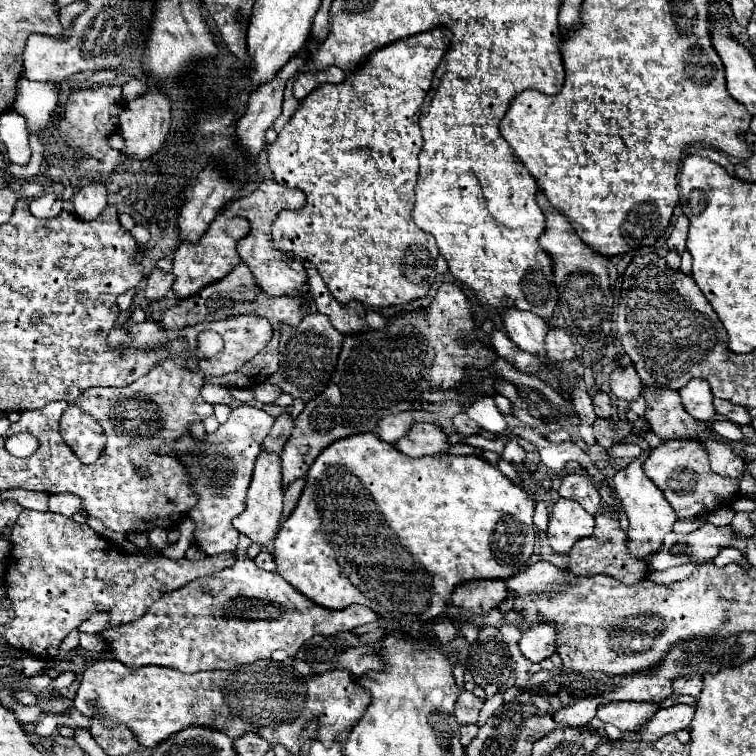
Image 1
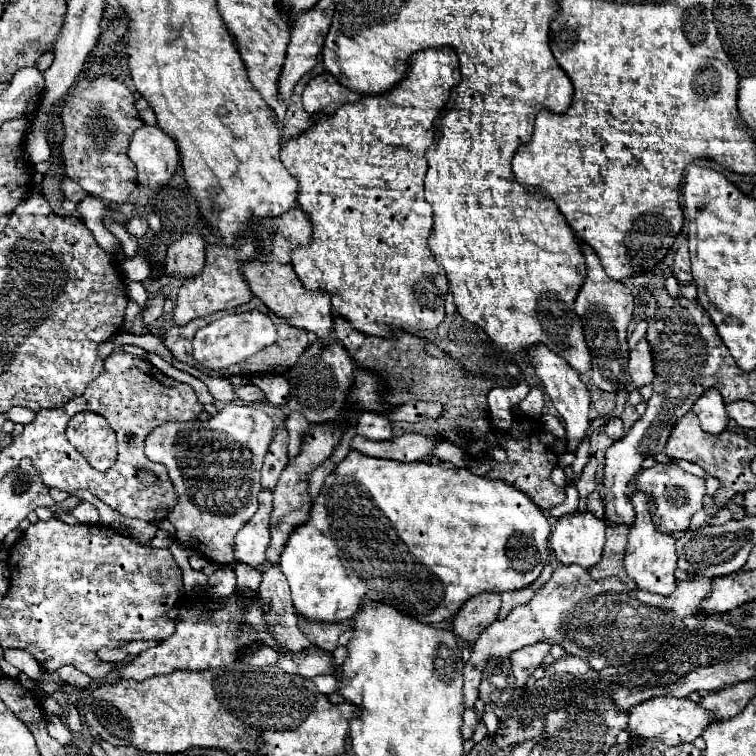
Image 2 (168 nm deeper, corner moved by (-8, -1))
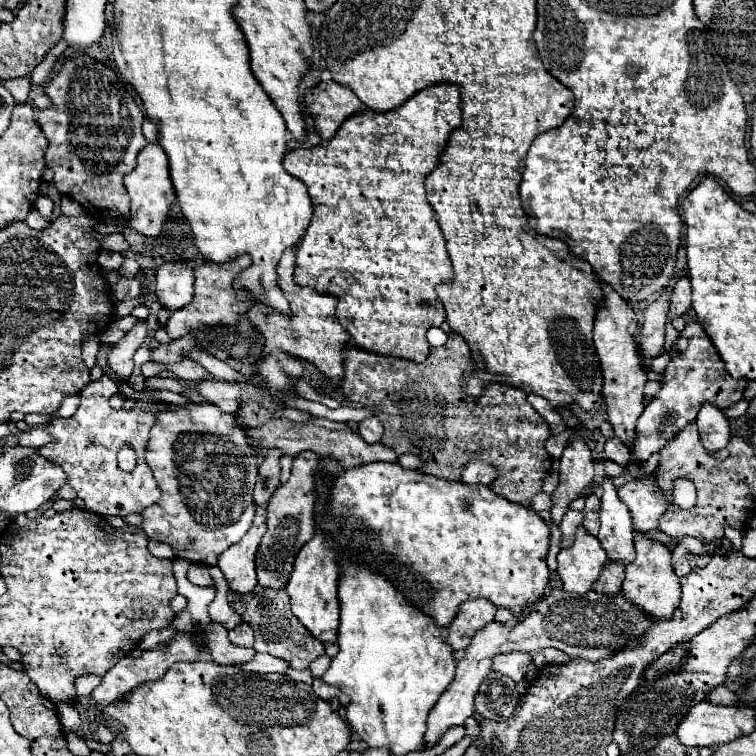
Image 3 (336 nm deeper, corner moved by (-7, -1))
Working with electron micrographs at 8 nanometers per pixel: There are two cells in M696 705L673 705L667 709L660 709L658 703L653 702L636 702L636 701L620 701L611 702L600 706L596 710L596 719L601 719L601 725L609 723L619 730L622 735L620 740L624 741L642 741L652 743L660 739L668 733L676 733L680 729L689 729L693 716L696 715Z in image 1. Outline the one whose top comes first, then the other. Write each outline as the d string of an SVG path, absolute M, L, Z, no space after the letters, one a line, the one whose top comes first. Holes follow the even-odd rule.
M611 702L596 710L596 719L601 719L601 725L609 723L621 732L639 732L659 709L658 703L653 702Z
M676 704L667 709L659 709L639 732L622 732L620 740L652 743L668 733L676 733L680 729L688 730L696 710L695 704Z

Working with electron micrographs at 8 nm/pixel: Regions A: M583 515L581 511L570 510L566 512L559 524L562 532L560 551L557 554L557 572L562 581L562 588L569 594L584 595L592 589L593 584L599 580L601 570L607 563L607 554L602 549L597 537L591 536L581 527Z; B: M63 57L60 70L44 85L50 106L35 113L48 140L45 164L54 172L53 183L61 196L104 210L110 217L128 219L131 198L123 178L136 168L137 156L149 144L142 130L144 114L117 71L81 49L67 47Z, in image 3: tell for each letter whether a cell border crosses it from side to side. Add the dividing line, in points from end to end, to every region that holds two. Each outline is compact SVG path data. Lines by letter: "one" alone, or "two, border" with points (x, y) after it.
A: two, border (580, 527), (575, 532), (574, 539), (570, 544), (560, 549)
B: one

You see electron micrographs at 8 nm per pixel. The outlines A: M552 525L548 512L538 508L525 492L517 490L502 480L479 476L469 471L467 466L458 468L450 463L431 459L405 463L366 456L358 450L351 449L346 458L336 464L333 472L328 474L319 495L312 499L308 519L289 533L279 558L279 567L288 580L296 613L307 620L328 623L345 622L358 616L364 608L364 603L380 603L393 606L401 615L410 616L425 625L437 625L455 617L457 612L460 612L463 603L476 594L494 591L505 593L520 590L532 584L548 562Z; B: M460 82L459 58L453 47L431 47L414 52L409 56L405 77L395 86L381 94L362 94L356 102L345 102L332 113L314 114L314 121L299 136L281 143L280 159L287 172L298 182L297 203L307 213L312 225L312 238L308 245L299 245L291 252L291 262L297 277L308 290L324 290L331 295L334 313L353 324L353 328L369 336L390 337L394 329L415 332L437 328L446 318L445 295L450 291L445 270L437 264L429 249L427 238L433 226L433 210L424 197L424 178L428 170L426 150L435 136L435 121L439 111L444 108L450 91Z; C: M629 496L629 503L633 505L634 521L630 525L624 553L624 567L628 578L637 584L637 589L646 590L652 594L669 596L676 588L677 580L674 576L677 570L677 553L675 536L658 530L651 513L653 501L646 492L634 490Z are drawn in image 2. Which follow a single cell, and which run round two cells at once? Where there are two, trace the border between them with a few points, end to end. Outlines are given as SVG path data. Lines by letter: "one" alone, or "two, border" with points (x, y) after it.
A: one
B: one
C: one

